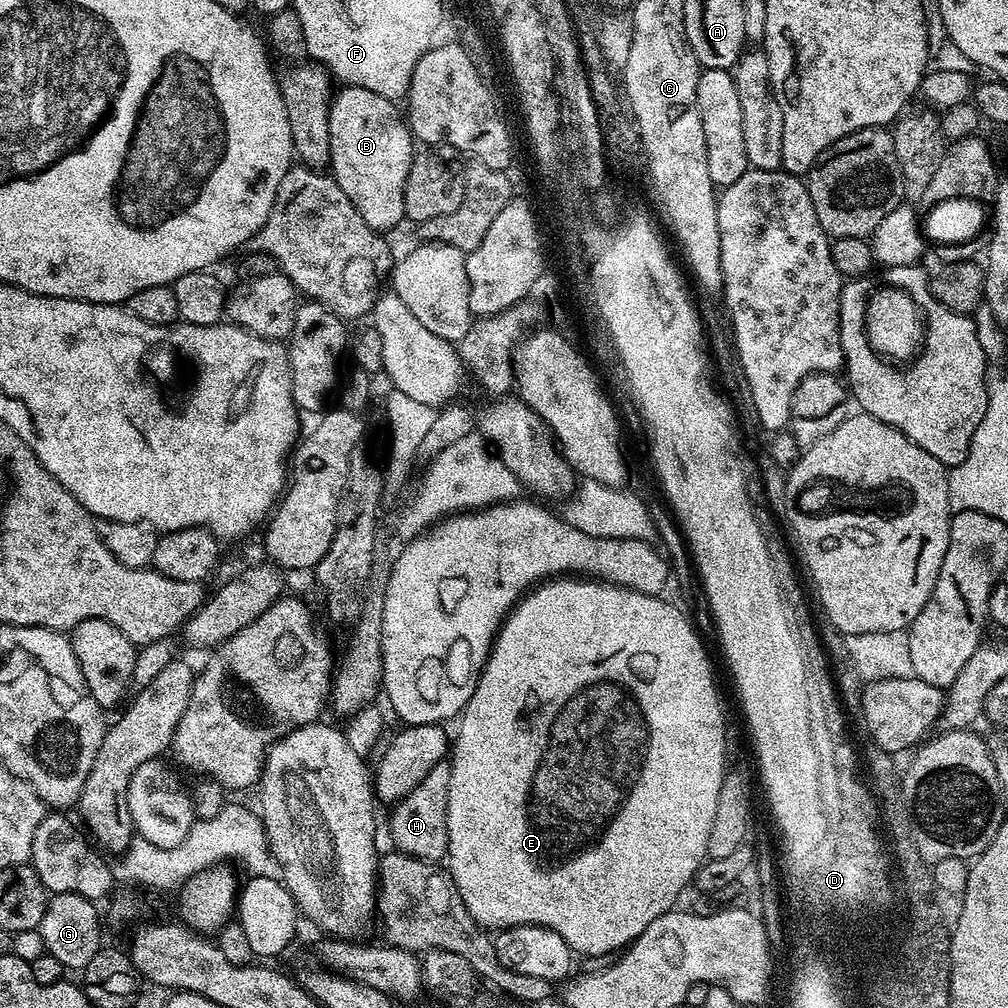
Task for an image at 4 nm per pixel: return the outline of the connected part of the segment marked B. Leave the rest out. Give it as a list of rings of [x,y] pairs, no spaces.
[[[349,86],[341,87],[333,95],[330,108],[330,175],[342,186],[342,194],[354,202],[354,210],[362,214],[362,222],[381,234],[388,234],[399,220],[405,219],[404,191],[414,155],[412,129],[401,109],[399,112],[396,108],[393,101],[372,90]]]

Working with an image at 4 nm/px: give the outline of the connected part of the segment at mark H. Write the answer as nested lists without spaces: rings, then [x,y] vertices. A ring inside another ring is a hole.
[[[445,762],[434,766],[426,778],[406,798],[391,809],[392,812],[392,840],[399,851],[415,859],[440,862],[448,855],[448,799],[450,798],[451,763]]]

